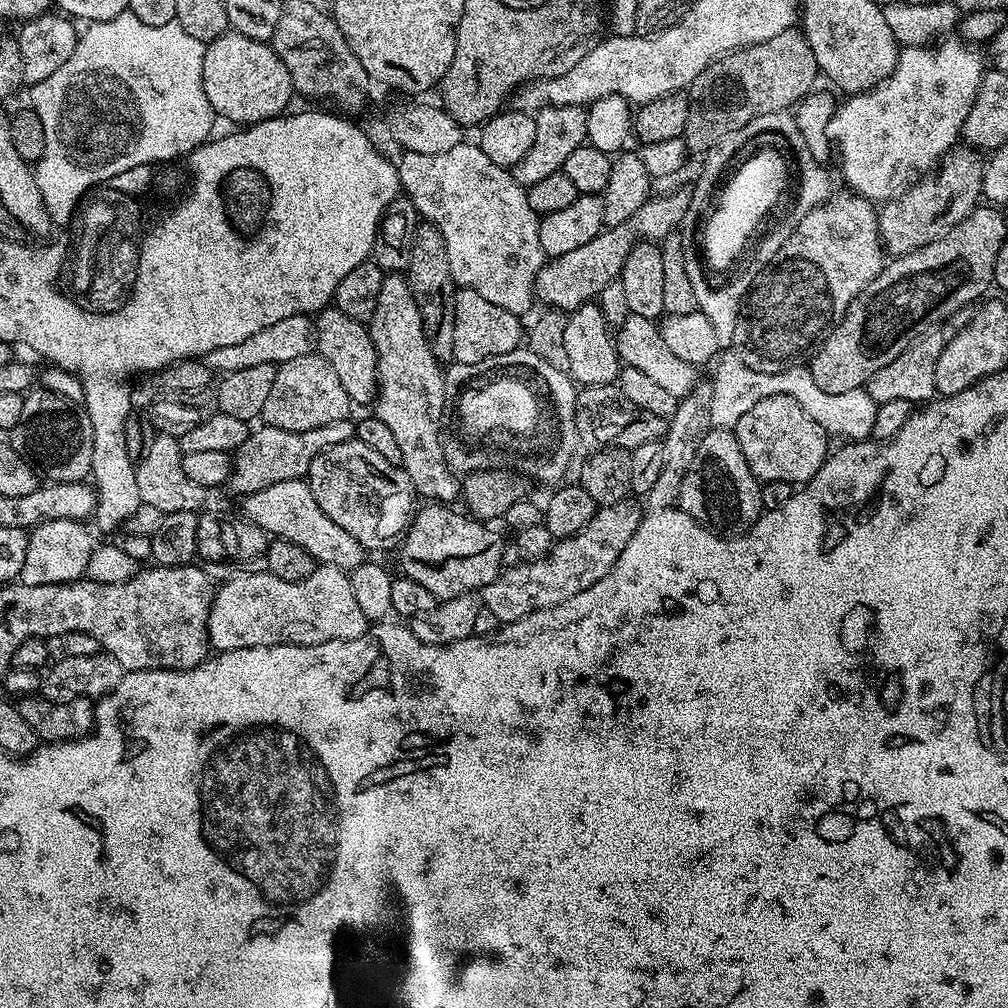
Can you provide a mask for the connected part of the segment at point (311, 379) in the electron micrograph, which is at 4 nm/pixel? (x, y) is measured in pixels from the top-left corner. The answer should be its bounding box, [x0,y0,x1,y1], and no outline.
[262,354,349,432]

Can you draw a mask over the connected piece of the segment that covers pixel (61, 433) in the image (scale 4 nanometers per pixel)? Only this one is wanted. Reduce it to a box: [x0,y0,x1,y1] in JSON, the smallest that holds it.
[10,386,94,484]

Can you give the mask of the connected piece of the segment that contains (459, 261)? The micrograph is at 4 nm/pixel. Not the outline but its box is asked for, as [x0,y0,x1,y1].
[396,142,546,317]

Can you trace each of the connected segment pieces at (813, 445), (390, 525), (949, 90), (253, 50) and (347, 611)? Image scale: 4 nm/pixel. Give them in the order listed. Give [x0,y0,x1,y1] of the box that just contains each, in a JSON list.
[[734,396,830,486],[306,438,414,550],[828,38,986,202],[202,30,294,126],[208,564,370,652]]

